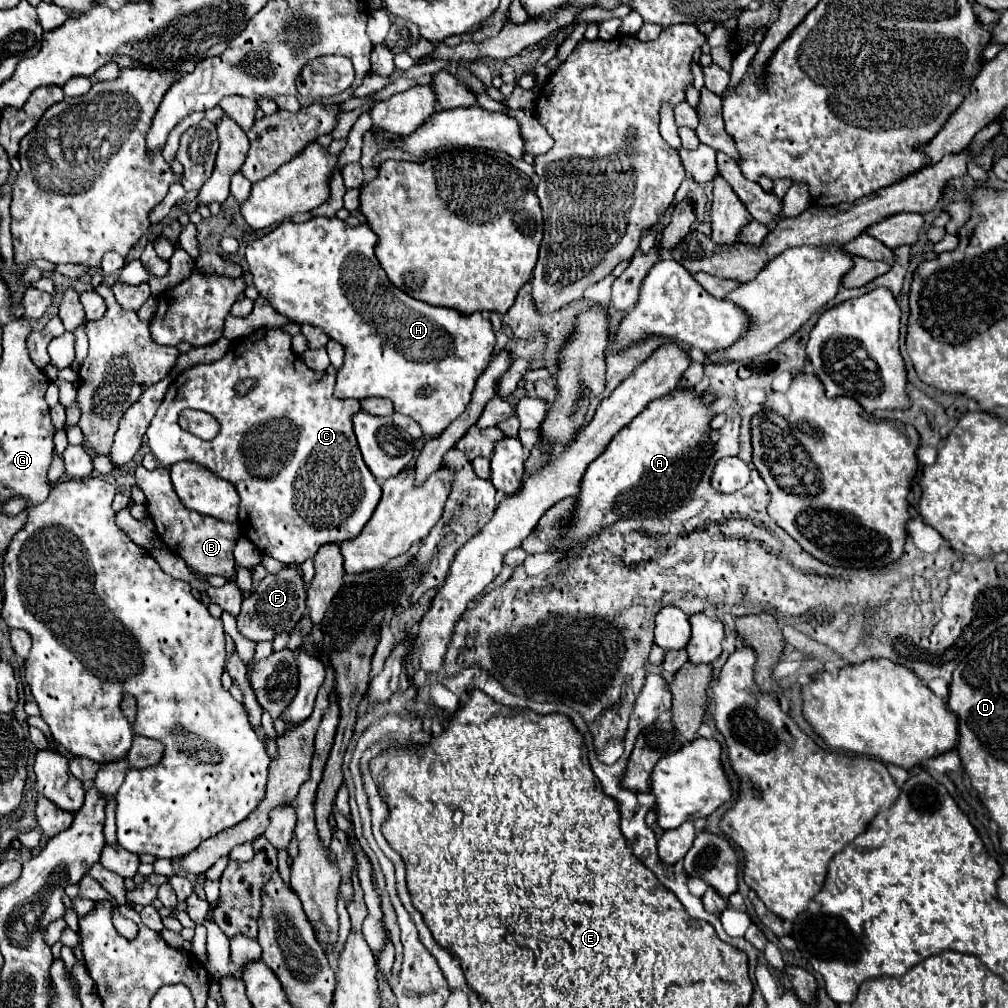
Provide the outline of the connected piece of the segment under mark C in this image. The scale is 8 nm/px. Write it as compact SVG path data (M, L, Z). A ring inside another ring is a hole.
M258 328L250 336L234 340L222 360L196 364L174 378L146 432L148 446L164 468L170 468L180 460L194 460L212 470L218 478L232 482L240 496L238 526L242 536L262 554L272 556L282 564L302 564L304 560L314 558L322 544L340 544L358 536L382 496L380 484L362 460L352 430L352 416L360 410L360 402L336 398L335 381L336 375L318 374L304 366L300 356L292 352L292 336L288 332L282 328ZM246 378L252 378L254 384L246 396L238 396L236 384ZM184 408L212 414L220 422L218 436L208 442L182 430L178 414Z

